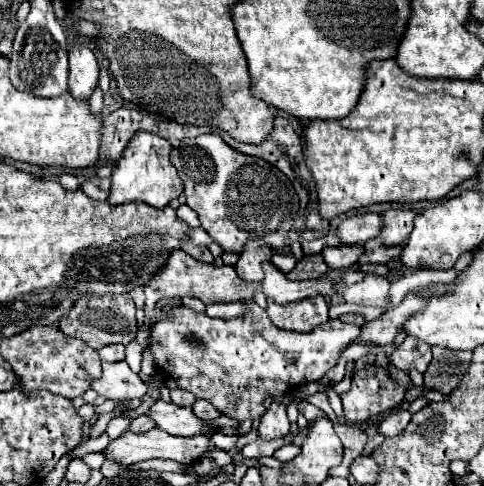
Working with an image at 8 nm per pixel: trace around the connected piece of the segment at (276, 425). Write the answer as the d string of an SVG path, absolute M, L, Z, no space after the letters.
M272 403L270 409L266 409L266 413L260 419L258 437L262 441L272 441L272 439L286 437L288 431L290 431L290 421L286 417L286 405Z

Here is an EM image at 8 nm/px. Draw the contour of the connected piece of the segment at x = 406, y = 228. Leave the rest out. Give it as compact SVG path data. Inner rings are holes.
M388 209L382 213L384 225L382 225L382 233L380 239L386 245L396 245L402 239L406 239L412 231L412 221L418 213L416 211L402 211L402 209Z

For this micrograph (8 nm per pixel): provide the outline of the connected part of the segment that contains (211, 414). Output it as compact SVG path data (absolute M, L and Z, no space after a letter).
M200 399L192 405L192 409L194 409L202 419L210 419L210 421L222 415L222 413L220 413L212 403L208 403L208 401L200 401Z

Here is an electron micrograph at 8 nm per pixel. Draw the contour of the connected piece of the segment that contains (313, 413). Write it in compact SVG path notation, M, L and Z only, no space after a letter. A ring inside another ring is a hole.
M302 401L302 403L298 405L298 411L300 411L308 421L318 419L318 417L324 417L324 411L322 411L322 409L318 409L318 407L314 407L314 405L306 403L306 401Z

